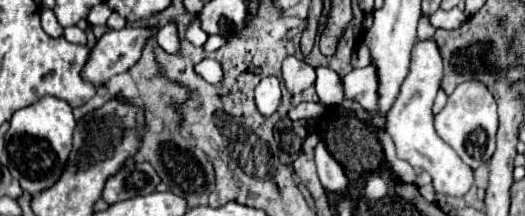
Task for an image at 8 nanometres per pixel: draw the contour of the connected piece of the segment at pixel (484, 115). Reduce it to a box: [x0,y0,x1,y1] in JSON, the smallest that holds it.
[435,81,497,169]

